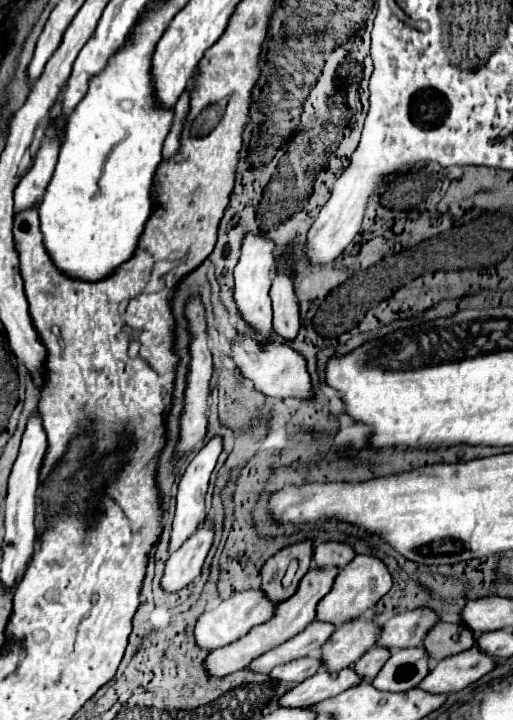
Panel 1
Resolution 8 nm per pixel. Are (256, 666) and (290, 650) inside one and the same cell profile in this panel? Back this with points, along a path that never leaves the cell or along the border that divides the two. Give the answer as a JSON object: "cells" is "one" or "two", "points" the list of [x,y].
{"cells":"one","points":[[273,659]]}

